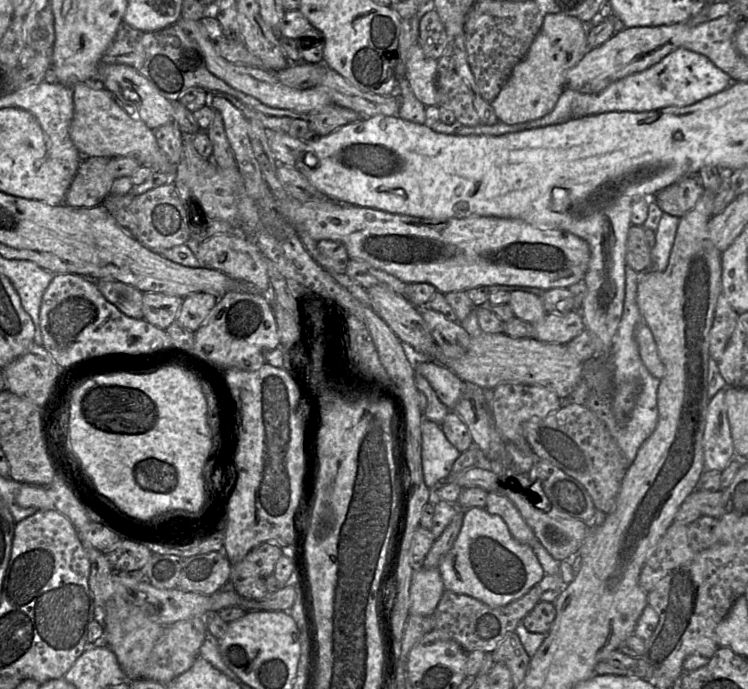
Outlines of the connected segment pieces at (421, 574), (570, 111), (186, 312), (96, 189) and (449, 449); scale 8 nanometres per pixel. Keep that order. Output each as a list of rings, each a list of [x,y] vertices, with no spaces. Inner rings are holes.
[[[416,566],[410,585],[409,614],[433,615],[444,592],[444,584],[437,568]]]
[[[679,48],[650,68],[617,80],[596,94],[582,94],[565,88],[550,113],[530,122],[507,125],[498,121],[492,125],[465,126],[457,121],[452,124],[438,121],[431,129],[437,133],[449,135],[501,136],[604,112],[649,112],[668,107],[686,107],[724,91],[732,83],[732,78],[706,56]]]
[[[194,293],[183,298],[176,321],[191,332],[197,331],[215,307],[218,298],[208,293]]]
[[[83,157],[78,172],[66,194],[64,204],[72,207],[93,208],[110,195],[115,178],[108,171],[111,158]]]
[[[431,420],[421,423],[421,458],[425,485],[435,489],[446,478],[460,452],[447,440],[440,425]]]

